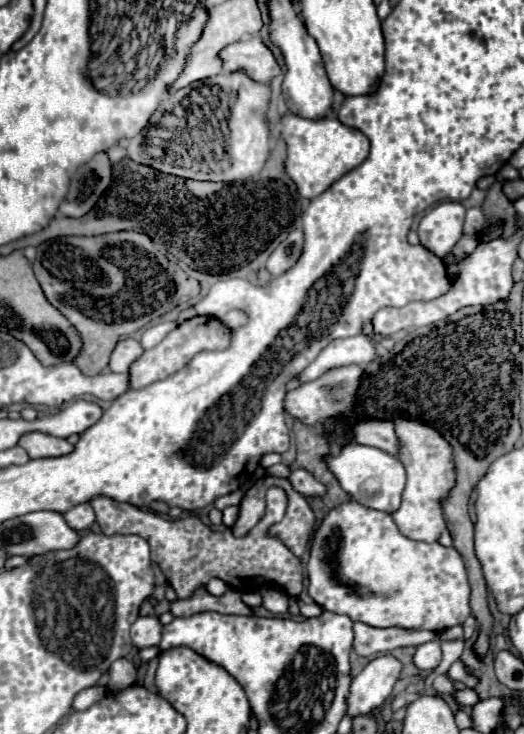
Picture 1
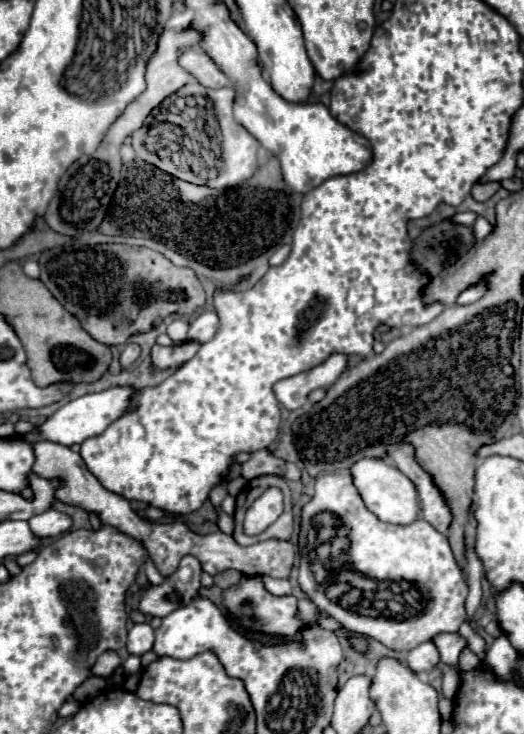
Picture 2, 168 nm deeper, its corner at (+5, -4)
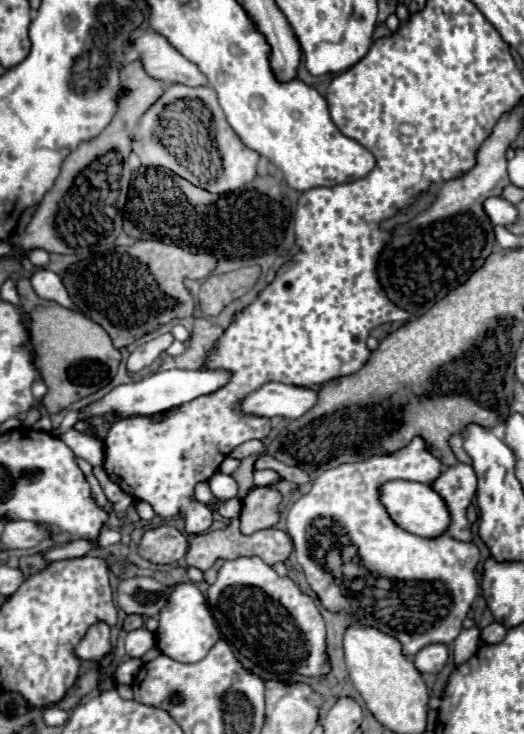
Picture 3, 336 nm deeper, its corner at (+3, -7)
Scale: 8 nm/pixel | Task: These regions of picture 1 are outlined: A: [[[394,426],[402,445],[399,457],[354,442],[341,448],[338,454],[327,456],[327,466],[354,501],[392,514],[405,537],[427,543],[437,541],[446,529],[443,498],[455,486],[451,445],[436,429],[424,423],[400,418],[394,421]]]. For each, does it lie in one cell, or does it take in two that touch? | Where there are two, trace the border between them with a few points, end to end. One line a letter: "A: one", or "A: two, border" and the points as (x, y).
A: two, border (398, 457), (404, 468), (405, 483), (400, 503), (391, 513)

